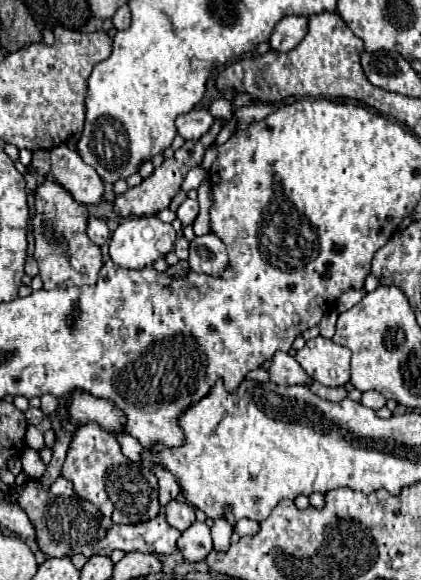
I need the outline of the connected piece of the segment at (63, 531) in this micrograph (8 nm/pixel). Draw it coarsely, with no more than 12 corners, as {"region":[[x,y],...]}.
{"region":[[66,477],[28,479],[18,505],[48,557],[170,555],[164,513],[118,525]]}

